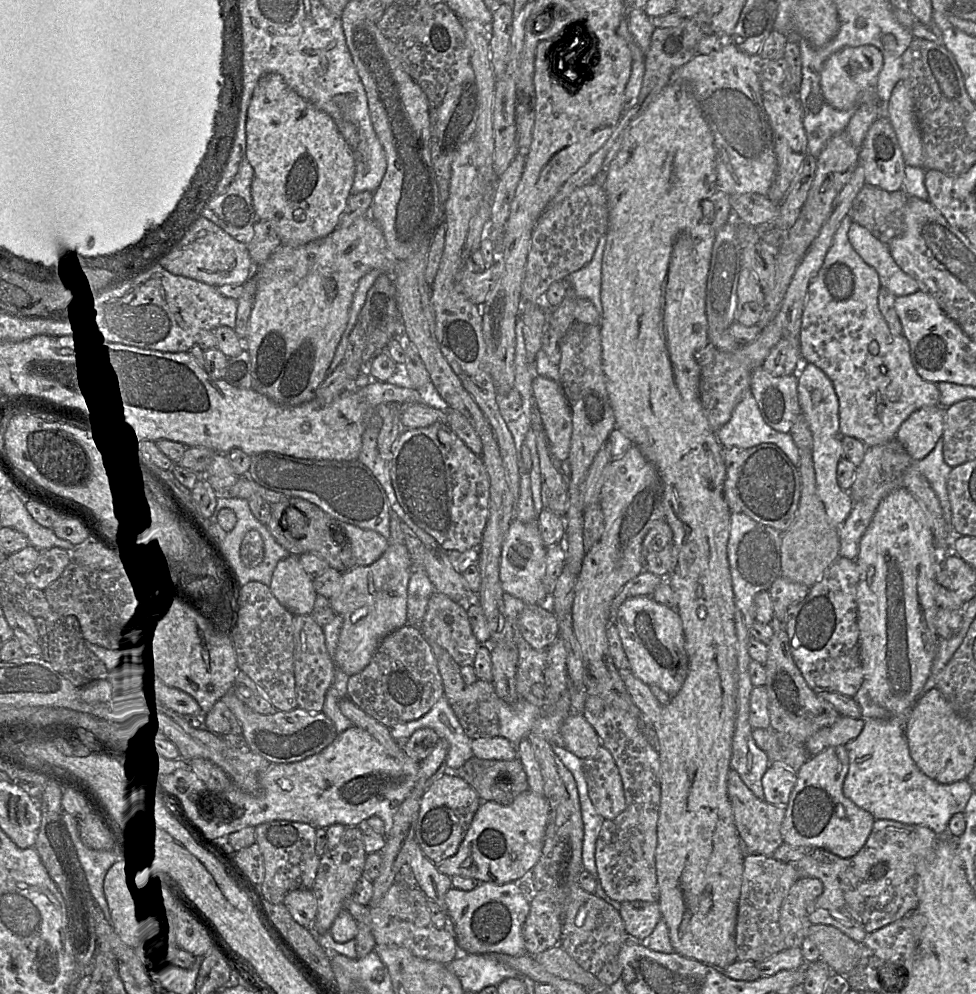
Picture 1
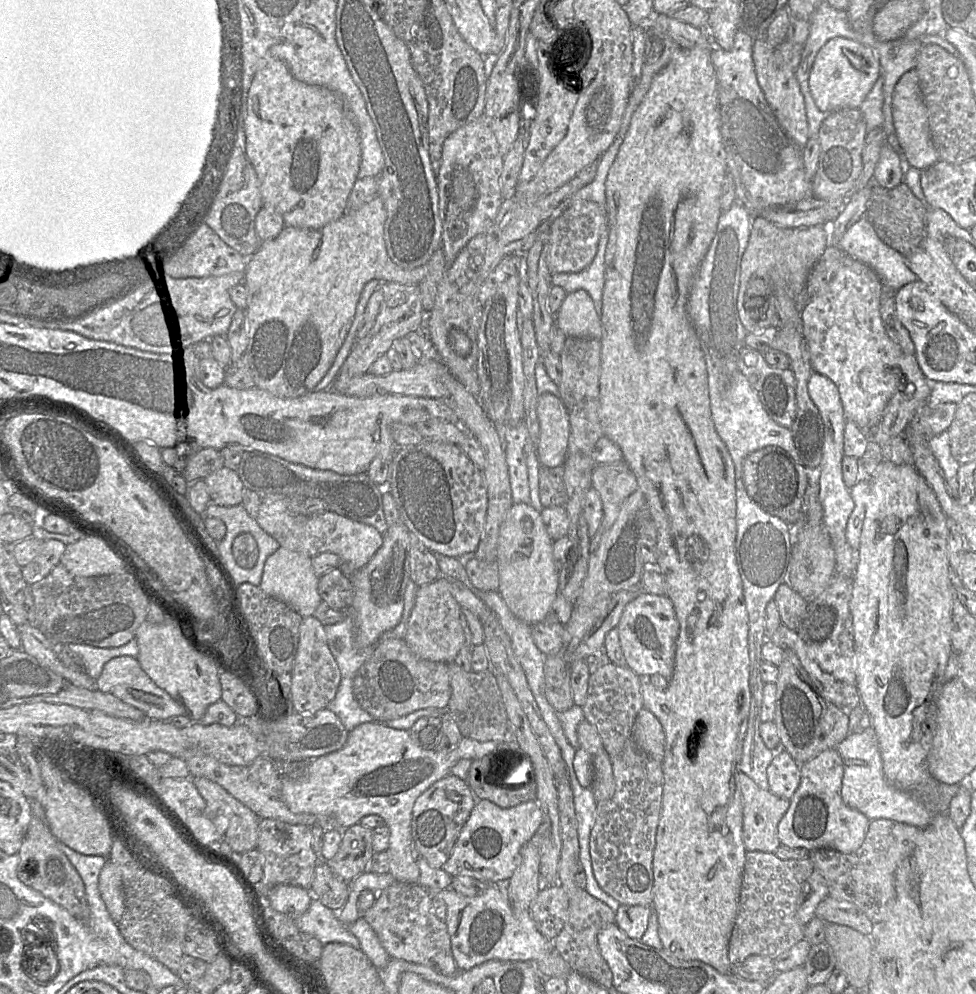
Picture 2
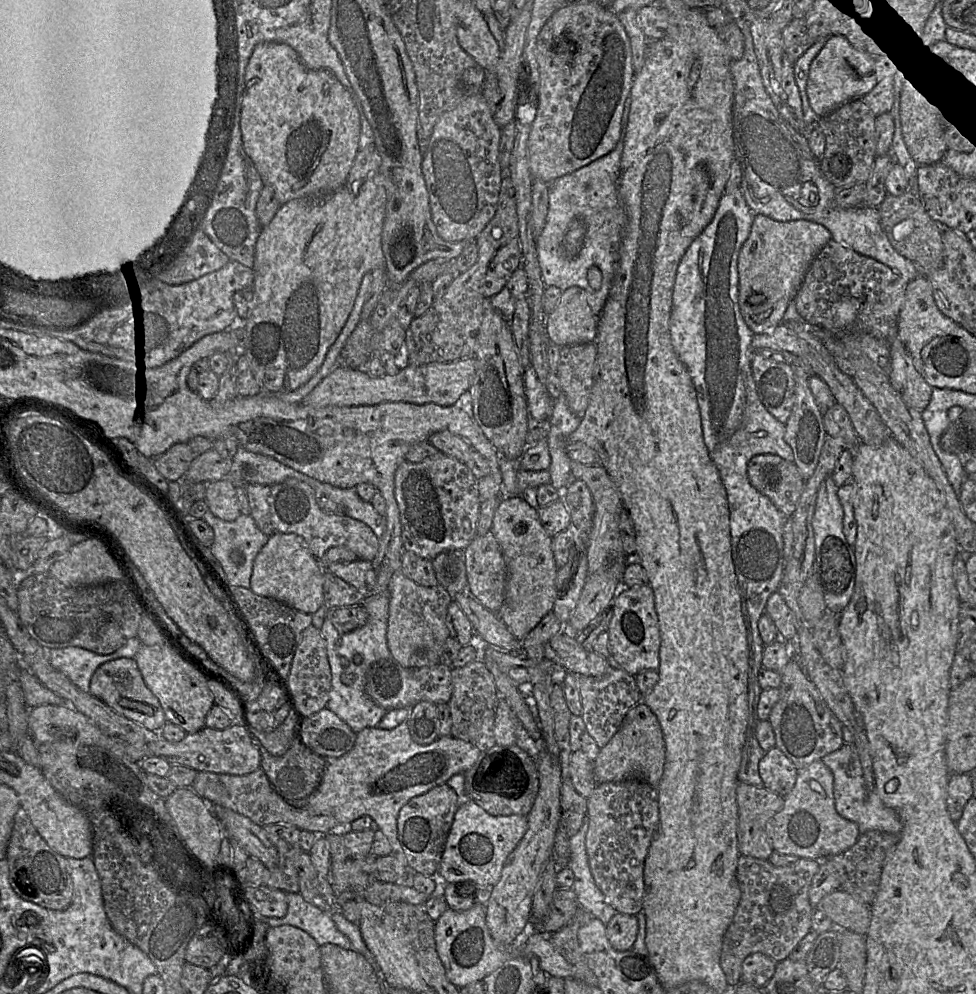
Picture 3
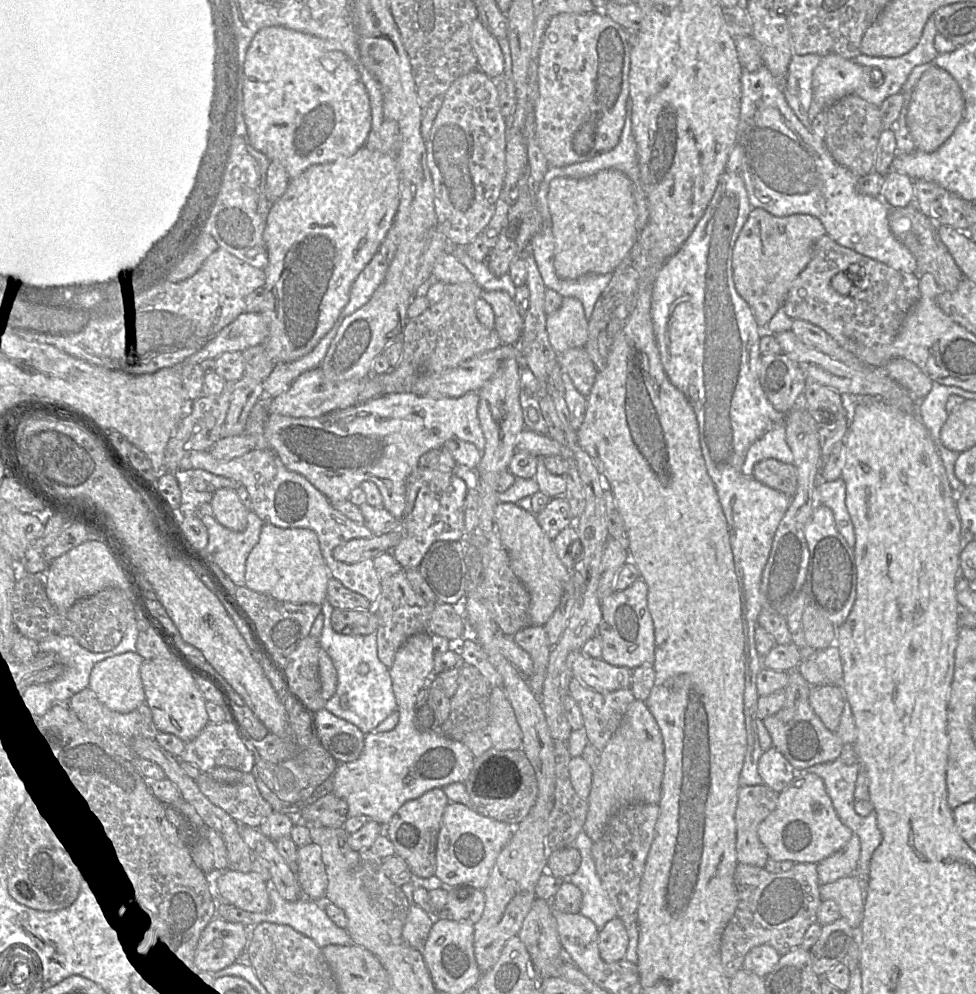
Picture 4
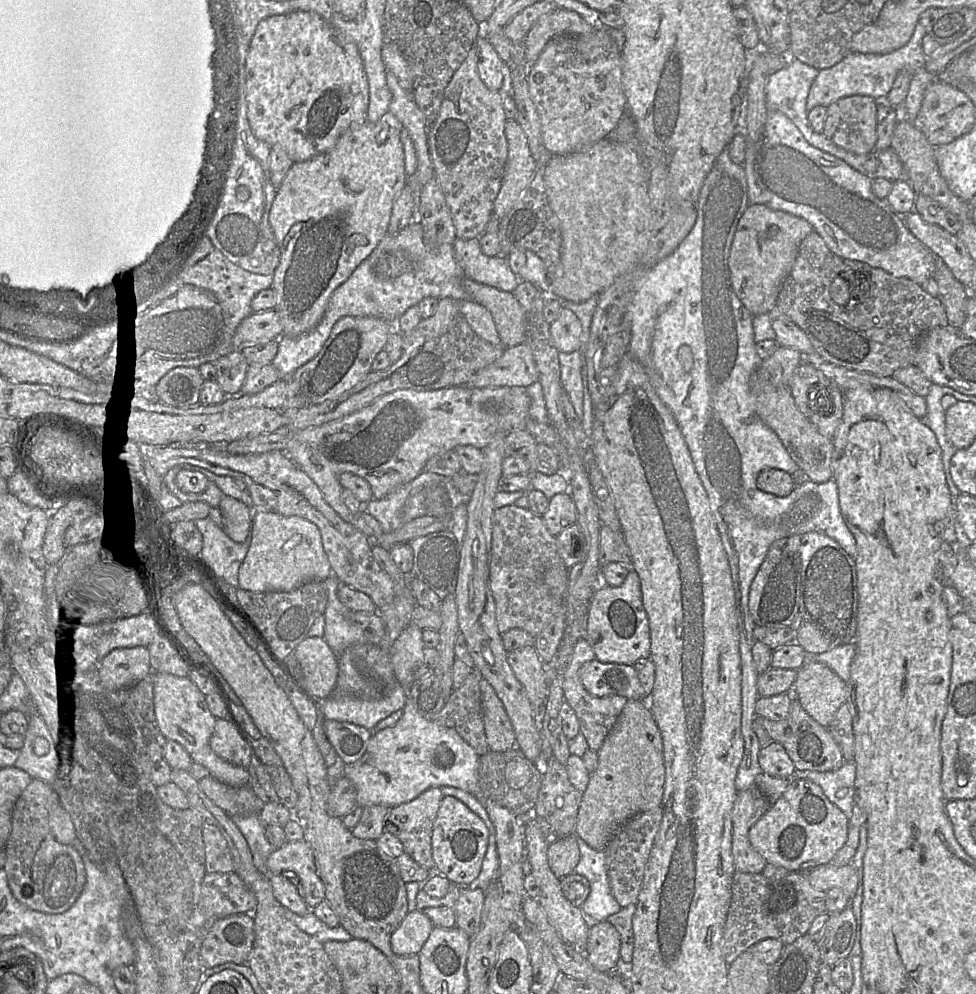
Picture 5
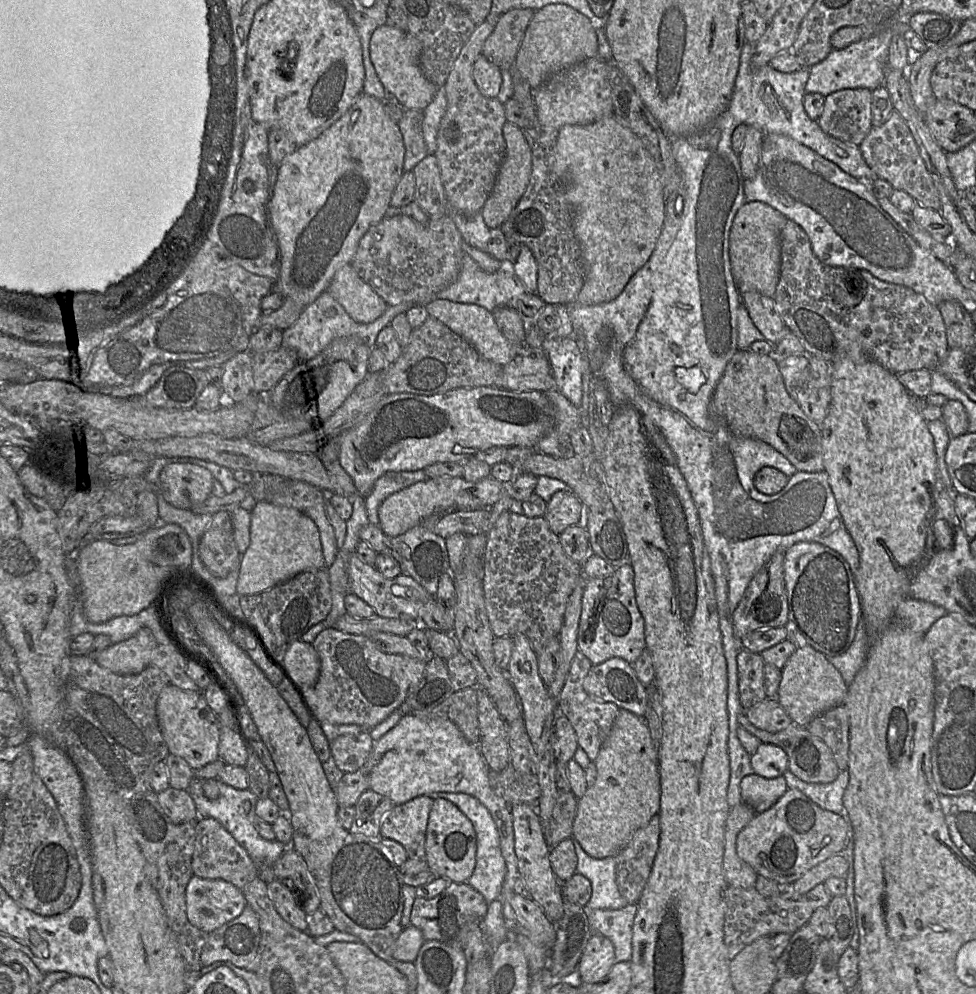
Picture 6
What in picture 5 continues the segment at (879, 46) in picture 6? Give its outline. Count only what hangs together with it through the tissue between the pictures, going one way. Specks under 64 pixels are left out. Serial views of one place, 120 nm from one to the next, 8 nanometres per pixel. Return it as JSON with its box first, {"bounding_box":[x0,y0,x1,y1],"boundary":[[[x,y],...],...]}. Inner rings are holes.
{"bounding_box":[807,23,927,113],"boundary":[[[917,23],[909,42],[897,50],[887,54],[850,52],[834,66],[819,70],[808,93],[807,113],[816,106],[827,108],[836,100],[852,95],[870,96],[877,101],[885,99],[900,72],[907,71],[913,74],[918,69],[925,67],[927,57],[923,50],[922,40],[926,34],[924,26]]]}

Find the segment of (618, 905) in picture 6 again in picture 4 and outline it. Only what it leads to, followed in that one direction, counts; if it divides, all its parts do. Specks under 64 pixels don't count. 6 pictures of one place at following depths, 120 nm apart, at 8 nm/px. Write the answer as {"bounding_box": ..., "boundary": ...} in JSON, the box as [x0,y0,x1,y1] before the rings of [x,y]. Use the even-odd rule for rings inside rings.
{"bounding_box":[568,831,617,931],"boundary":[[[584,831],[577,835],[573,846],[579,850],[581,862],[577,871],[568,880],[582,892],[579,913],[592,920],[600,931],[607,922],[617,917],[617,910],[596,872],[592,845],[593,841]]]}

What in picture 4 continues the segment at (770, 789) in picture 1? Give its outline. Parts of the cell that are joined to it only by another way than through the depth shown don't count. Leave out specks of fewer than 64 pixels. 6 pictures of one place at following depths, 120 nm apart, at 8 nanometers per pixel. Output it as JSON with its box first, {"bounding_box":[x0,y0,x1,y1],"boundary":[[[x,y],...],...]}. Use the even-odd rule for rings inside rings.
{"bounding_box":[758,746,795,793],"boundary":[[[772,746],[767,751],[763,751],[758,763],[758,773],[764,785],[779,793],[794,780],[795,769]]]}

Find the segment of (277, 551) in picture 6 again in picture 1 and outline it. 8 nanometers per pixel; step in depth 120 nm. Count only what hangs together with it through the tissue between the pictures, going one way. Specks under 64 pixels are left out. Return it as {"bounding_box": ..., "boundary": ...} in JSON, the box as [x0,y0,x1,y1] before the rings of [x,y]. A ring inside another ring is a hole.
{"bounding_box":[269,555,317,615],"boundary":[[[289,555],[277,563],[269,589],[292,615],[310,615],[314,610],[317,594],[313,579],[304,571],[297,556]]]}

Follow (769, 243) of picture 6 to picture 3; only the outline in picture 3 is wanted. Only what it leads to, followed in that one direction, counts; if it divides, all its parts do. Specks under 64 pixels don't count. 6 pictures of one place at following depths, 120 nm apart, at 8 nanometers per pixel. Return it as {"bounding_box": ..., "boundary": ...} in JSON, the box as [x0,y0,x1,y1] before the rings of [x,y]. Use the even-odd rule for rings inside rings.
{"bounding_box":[738,214,832,334],"boundary":[[[755,214],[750,234],[738,257],[738,303],[741,315],[754,334],[766,333],[782,323],[785,311],[792,303],[813,260],[832,238],[823,225],[806,219],[777,221]]]}

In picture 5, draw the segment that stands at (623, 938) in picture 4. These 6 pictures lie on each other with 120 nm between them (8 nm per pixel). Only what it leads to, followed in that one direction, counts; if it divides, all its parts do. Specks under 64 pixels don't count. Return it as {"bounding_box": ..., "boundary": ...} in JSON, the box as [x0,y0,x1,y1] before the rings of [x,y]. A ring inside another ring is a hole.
{"bounding_box":[583,921,621,973],"boundary":[[[607,921],[590,925],[583,949],[591,965],[599,972],[613,973],[619,967],[621,939],[617,929]]]}

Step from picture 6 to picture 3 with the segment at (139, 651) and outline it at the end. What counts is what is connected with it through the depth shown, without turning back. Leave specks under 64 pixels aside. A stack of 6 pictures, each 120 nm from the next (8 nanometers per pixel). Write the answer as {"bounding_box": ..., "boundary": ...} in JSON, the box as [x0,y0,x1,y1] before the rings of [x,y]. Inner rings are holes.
{"bounding_box":[89,657,167,732],"boundary":[[[120,657],[100,665],[91,678],[89,692],[115,712],[146,729],[159,732],[167,722],[160,702],[146,686],[135,658]]]}

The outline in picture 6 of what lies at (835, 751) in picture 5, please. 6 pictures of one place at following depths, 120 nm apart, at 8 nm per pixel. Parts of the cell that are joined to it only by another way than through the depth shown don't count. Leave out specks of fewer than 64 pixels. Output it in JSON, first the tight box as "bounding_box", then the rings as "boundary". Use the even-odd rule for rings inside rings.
{"bounding_box":[738,712,840,784],"boundary":[[[744,712],[738,715],[738,723],[762,743],[781,747],[788,756],[788,770],[799,779],[808,783],[824,784],[833,782],[837,778],[840,770],[830,748],[820,738],[812,735],[805,726],[800,726],[792,721],[787,728],[776,733],[770,733],[752,725]]]}

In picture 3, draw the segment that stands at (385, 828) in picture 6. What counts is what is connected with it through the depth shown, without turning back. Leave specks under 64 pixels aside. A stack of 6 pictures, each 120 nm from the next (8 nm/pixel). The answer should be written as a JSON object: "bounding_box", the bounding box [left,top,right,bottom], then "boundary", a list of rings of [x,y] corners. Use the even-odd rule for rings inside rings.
{"bounding_box":[397,783,460,876],"boundary":[[[443,783],[411,798],[400,809],[397,817],[398,840],[405,853],[407,864],[413,872],[426,876],[437,874],[455,812],[459,806],[460,797],[447,783]]]}

